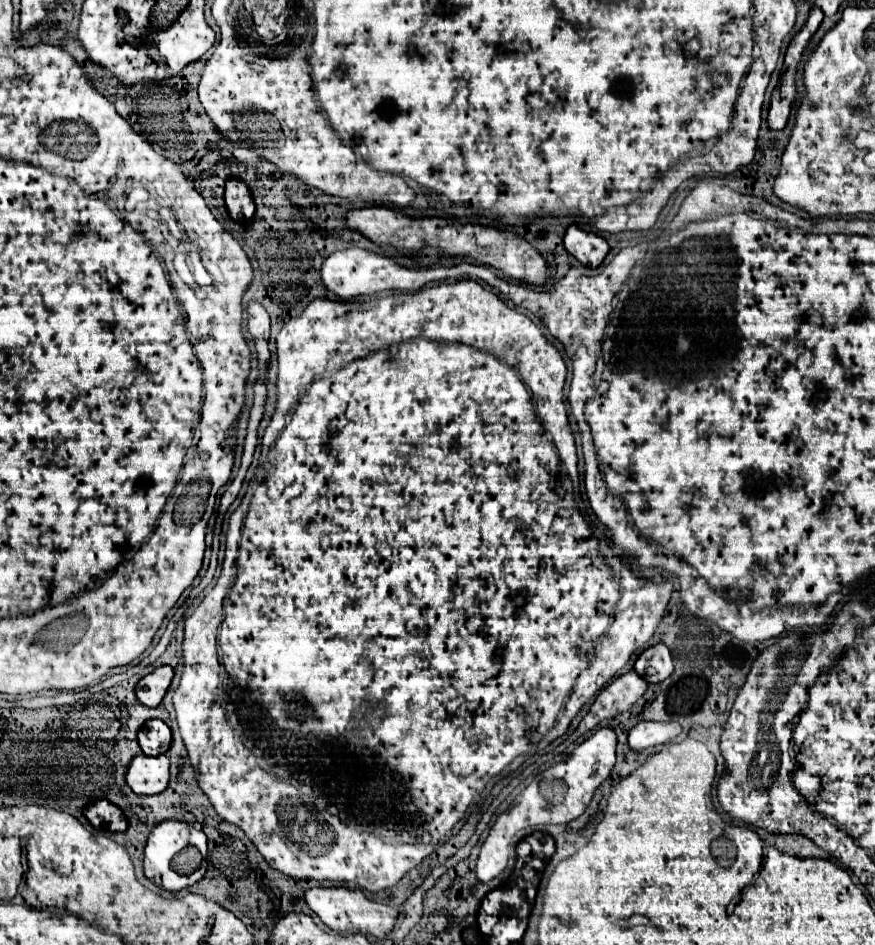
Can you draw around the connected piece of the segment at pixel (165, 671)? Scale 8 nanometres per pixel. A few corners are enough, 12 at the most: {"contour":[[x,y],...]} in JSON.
{"contour":[[160,666],[136,686],[138,702],[156,708],[174,670]]}

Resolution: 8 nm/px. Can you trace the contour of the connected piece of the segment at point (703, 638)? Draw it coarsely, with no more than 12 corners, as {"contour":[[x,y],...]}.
{"contour":[[678,586],[654,638],[676,670],[644,718],[718,740],[754,644],[688,612]]}

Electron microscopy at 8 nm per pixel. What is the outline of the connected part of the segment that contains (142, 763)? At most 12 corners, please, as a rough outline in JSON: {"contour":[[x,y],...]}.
{"contour":[[166,754],[132,758],[126,784],[134,794],[168,786]]}

